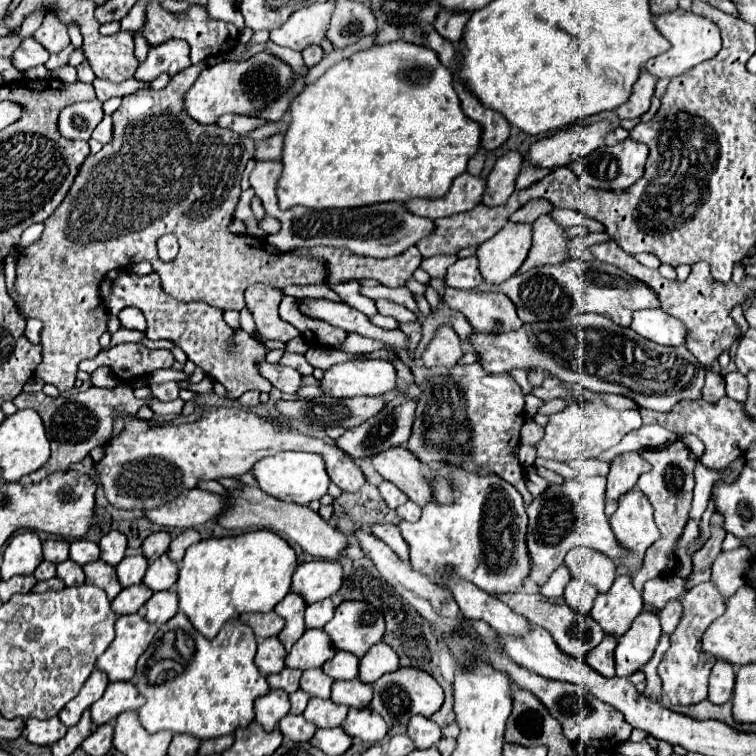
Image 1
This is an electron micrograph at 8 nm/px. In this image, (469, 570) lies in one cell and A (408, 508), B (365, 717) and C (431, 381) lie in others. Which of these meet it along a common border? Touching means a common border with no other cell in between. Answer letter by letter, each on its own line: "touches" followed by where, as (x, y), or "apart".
A: touches (416, 520)
B: apart
C: touches (493, 474)

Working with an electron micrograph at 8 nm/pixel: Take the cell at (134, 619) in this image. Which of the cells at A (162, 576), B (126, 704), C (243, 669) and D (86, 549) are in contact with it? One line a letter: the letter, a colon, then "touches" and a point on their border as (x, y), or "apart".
A: apart
B: touches (120, 680)
C: touches (143, 652)
D: apart

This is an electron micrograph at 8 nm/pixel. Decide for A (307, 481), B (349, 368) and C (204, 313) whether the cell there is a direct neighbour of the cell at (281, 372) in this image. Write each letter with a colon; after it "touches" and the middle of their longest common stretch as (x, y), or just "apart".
A: apart
B: apart
C: touches (262, 374)

